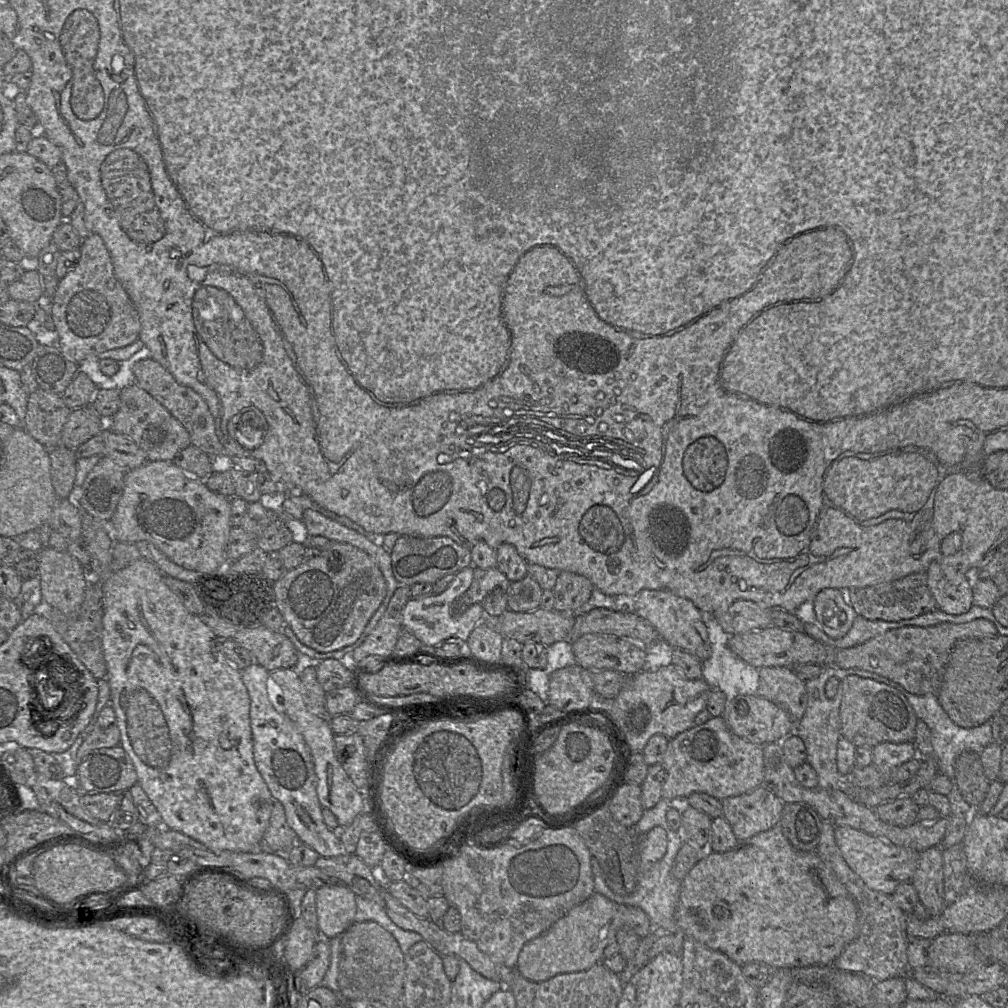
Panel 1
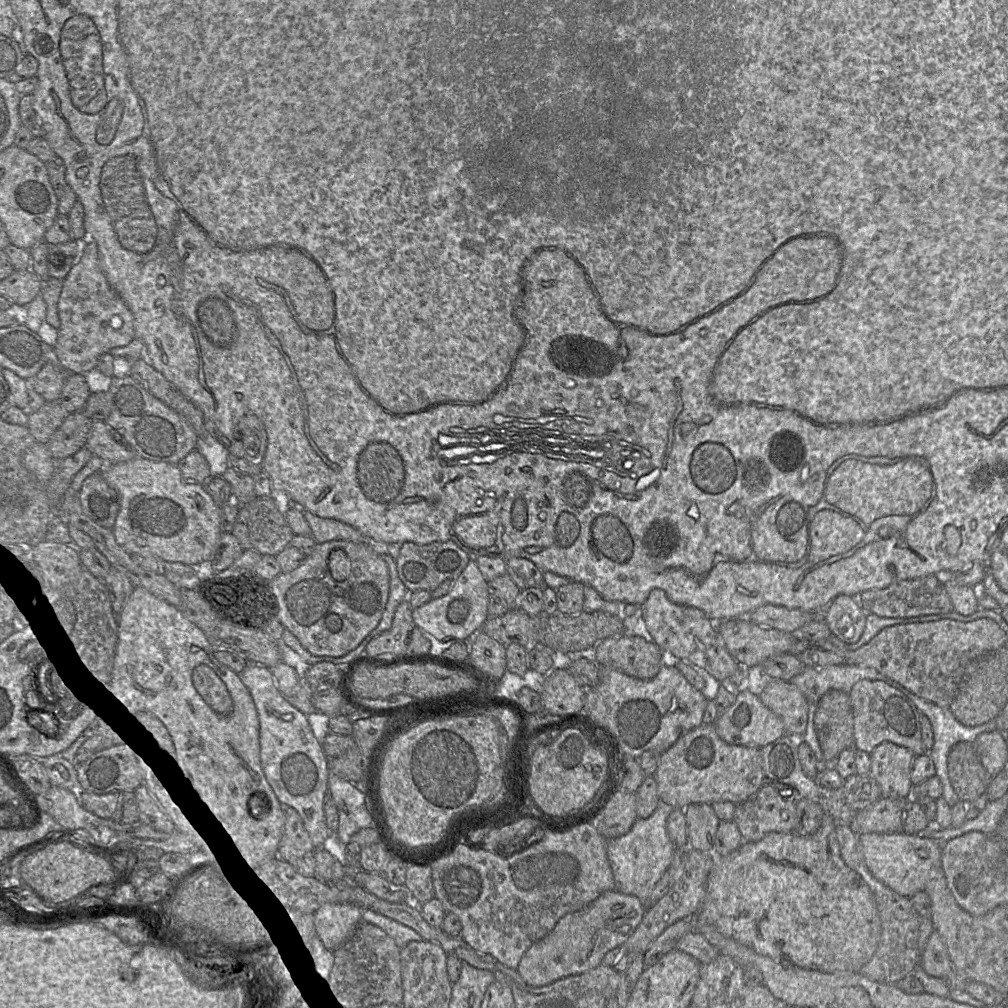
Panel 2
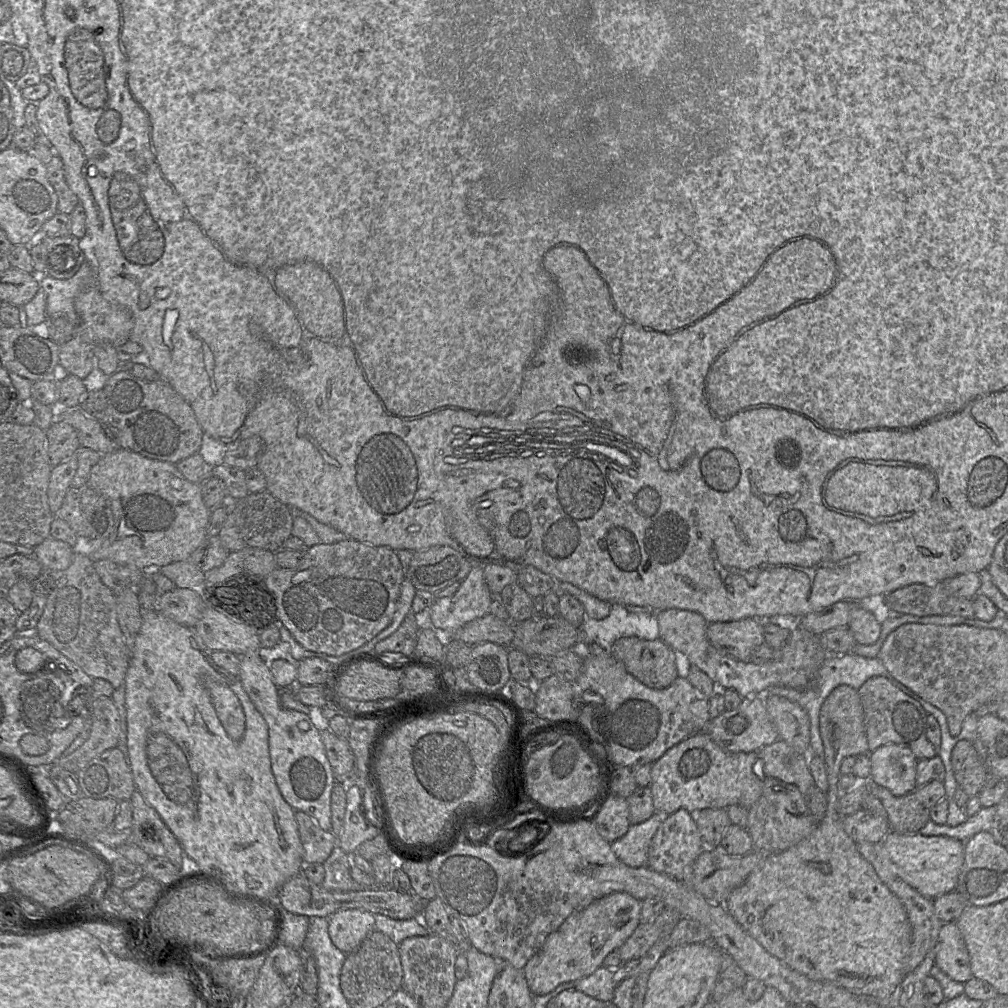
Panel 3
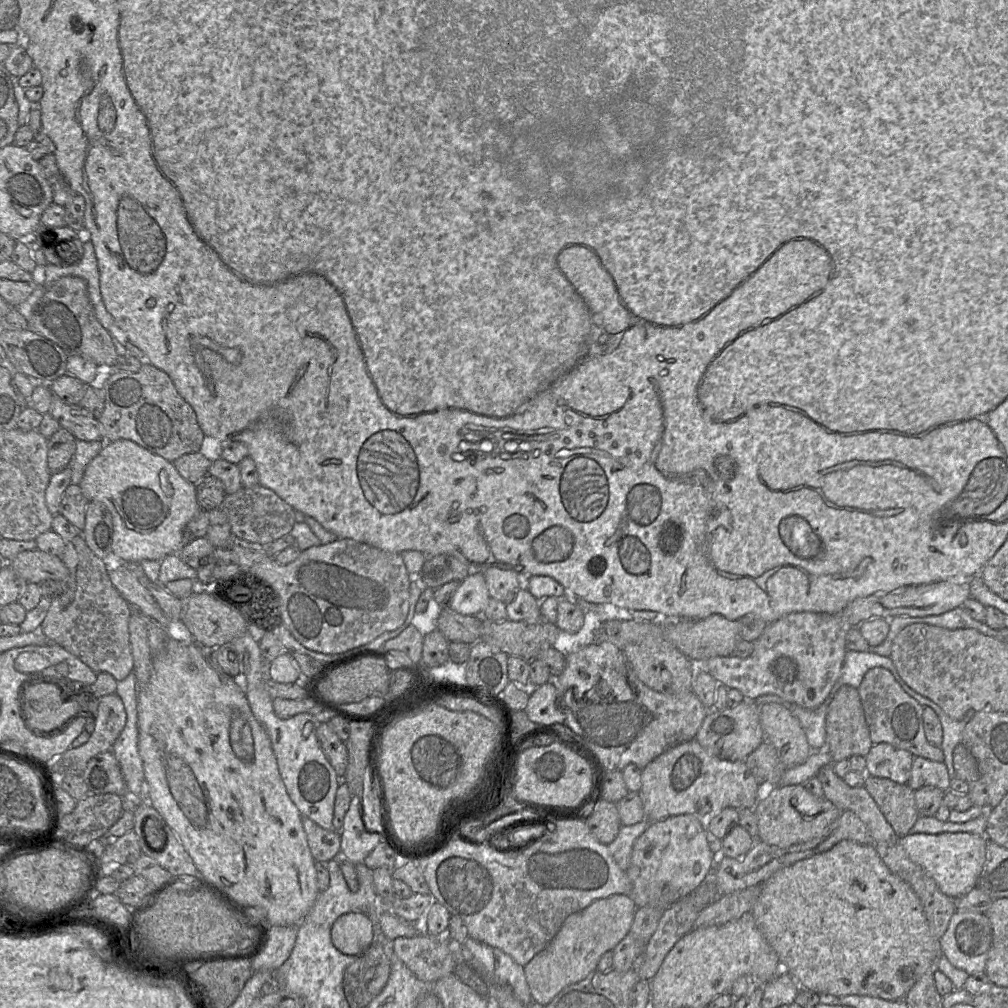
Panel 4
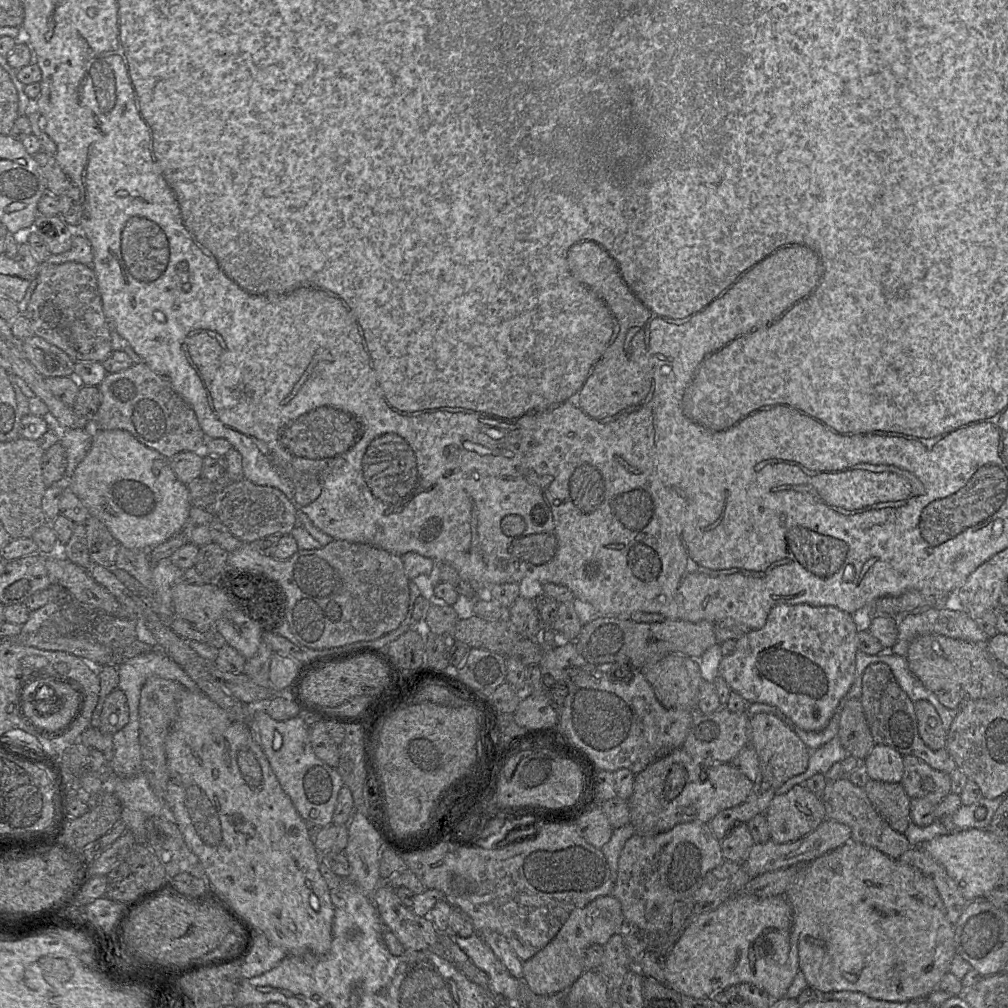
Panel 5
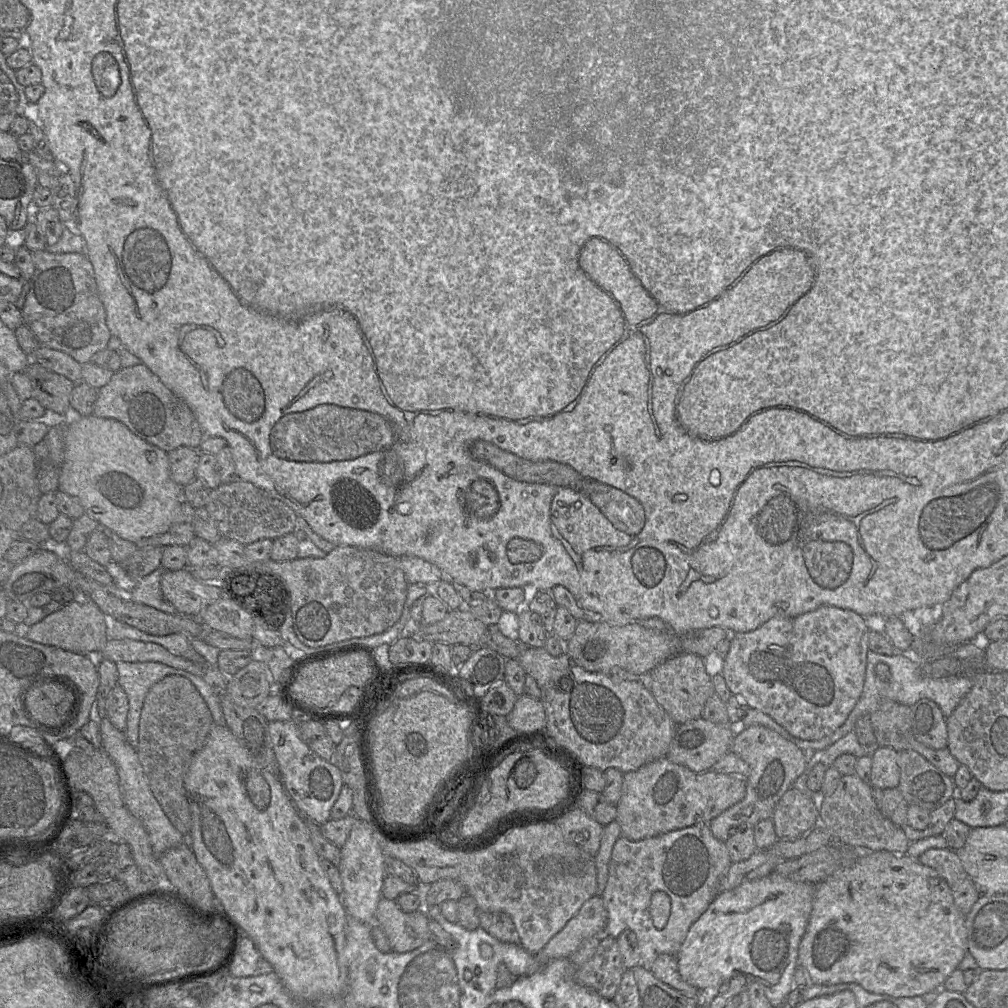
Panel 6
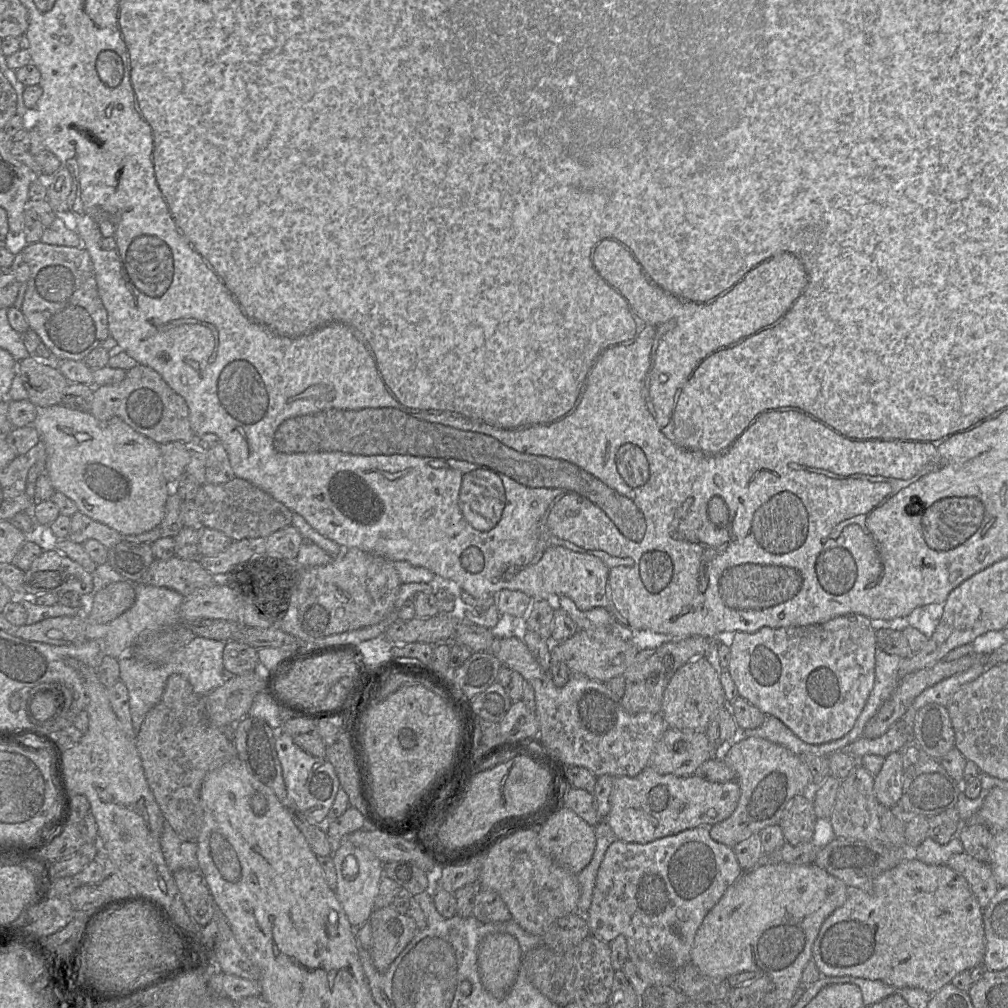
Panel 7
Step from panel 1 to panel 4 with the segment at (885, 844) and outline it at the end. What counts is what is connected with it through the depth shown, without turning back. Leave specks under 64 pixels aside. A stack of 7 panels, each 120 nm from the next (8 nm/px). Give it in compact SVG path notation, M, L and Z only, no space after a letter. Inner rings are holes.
M970 833L908 834L898 844L908 857L920 865L934 879L946 896L957 899L974 888L986 859L986 836Z

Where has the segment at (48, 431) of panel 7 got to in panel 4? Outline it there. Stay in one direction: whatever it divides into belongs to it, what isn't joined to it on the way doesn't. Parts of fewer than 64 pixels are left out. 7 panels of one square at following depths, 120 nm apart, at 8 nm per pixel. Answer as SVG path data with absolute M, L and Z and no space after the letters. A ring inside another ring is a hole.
M130 440L106 442L101 452L87 465L79 486L88 501L102 503L110 512L113 521L113 558L119 563L140 563L144 560L162 560L168 555L178 554L185 546L184 531L188 523L199 514L200 510L202 510L197 501L195 484L185 480L176 470L172 462L169 462L159 455L151 453Z

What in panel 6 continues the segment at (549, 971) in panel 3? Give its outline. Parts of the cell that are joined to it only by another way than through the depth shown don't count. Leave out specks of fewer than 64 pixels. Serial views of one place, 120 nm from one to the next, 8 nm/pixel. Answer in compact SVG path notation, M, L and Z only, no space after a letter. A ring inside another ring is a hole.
M601 896L588 899L563 929L554 935L540 950L540 961L569 958L583 940L602 937L607 921L607 912Z

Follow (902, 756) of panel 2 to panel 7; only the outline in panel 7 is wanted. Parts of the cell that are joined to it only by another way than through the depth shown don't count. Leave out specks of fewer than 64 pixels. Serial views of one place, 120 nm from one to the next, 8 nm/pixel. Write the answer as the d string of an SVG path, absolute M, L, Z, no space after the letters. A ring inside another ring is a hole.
M900 752L884 757L881 770L874 776L873 789L877 800L887 808L898 809L902 795L903 765Z

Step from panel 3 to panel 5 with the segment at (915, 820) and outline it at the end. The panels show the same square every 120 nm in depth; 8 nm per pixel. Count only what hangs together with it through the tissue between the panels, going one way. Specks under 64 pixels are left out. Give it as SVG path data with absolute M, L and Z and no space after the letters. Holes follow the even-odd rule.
M869 780L864 786L875 810L898 833L903 834L910 823L910 798L900 783Z

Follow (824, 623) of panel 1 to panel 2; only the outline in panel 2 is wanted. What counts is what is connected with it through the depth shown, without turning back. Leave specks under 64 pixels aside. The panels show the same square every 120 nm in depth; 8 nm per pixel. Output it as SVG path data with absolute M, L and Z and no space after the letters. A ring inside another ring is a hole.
M839 595L825 608L822 618L835 637L852 644L863 634L866 615L857 599Z

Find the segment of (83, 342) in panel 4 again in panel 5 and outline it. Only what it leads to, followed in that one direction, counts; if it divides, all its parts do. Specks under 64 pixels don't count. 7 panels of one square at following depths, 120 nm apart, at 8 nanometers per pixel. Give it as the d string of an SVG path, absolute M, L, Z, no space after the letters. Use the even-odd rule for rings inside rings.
M41 262L37 278L38 278L38 284L37 284L37 287L34 293L32 294L26 313L20 314L20 315L25 315L27 317L27 319L29 320L31 324L31 328L33 329L34 334L43 338L50 344L60 348L70 357L70 359L74 363L77 363L77 362L100 362L102 363L112 352L110 325L102 309L102 300L101 300L101 296L98 291L97 278L94 273L94 270L92 269L92 266L87 266L81 263L77 263L77 262L66 262L66 263L62 263L58 265L52 265L46 262Z

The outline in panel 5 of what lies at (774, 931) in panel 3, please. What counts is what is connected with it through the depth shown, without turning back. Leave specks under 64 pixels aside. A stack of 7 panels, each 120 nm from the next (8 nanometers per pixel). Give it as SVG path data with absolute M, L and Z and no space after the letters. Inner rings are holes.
M860 699L843 700L840 705L837 738L848 755L863 760L875 745ZM848 842L825 855L804 865L799 878L787 889L784 897L792 910L791 934L795 930L798 937L799 970L804 974L808 986L820 992L855 991L870 998L890 1002L919 1001L925 999L939 985L942 977L949 971L956 955L955 925L950 923L945 914L942 899L933 880L914 867L892 859L878 849L861 843Z

